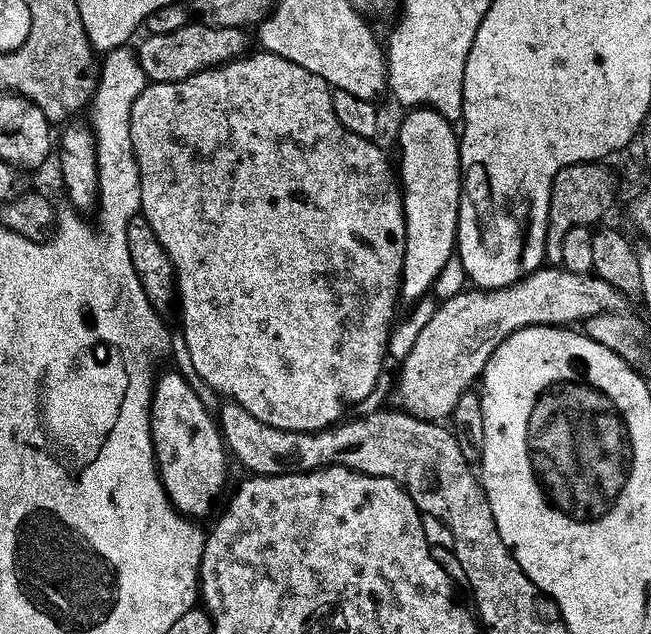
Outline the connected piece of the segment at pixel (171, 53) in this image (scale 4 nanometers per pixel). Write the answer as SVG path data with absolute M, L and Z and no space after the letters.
M189 22L184 29L172 34L149 35L138 47L138 59L144 75L154 84L182 82L191 76L210 72L222 64L234 60L243 60L249 55L248 40L245 31L240 28L212 29L197 22Z

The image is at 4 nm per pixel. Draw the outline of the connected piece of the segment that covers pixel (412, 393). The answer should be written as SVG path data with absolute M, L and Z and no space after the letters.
M545 266L514 286L500 288L496 292L465 290L437 307L429 324L419 335L412 352L399 365L400 385L396 388L396 400L400 404L397 405L409 416L416 416L420 420L447 421L458 406L458 400L483 377L486 366L498 346L502 346L502 342L506 342L514 334L527 328L574 326L578 320L587 322L590 318L605 316L611 312L624 314L629 311L628 304L629 297L614 290L614 286L598 279L595 274L567 272L562 266Z

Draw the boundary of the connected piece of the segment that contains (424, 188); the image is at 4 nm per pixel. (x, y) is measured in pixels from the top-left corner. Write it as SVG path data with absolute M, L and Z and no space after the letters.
M423 106L409 111L408 117L404 120L404 125L400 128L400 168L398 164L398 180L402 185L402 195L404 198L404 217L406 218L406 254L404 255L404 276L402 279L402 296L406 301L419 302L427 297L433 291L436 279L446 268L446 264L451 258L455 257L458 252L458 237L460 235L460 195L464 193L464 176L460 172L460 146L461 137L454 129L453 121L445 118L441 112L433 112L431 108Z

